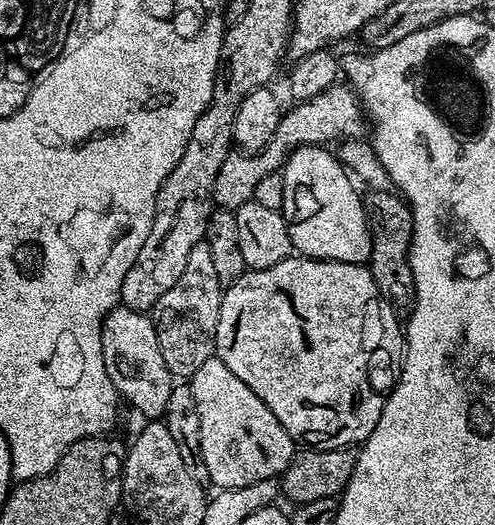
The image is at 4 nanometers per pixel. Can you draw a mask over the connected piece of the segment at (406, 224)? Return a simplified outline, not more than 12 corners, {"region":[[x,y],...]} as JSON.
{"region":[[395,190],[363,200],[367,266],[397,312],[416,306],[412,208]]}

